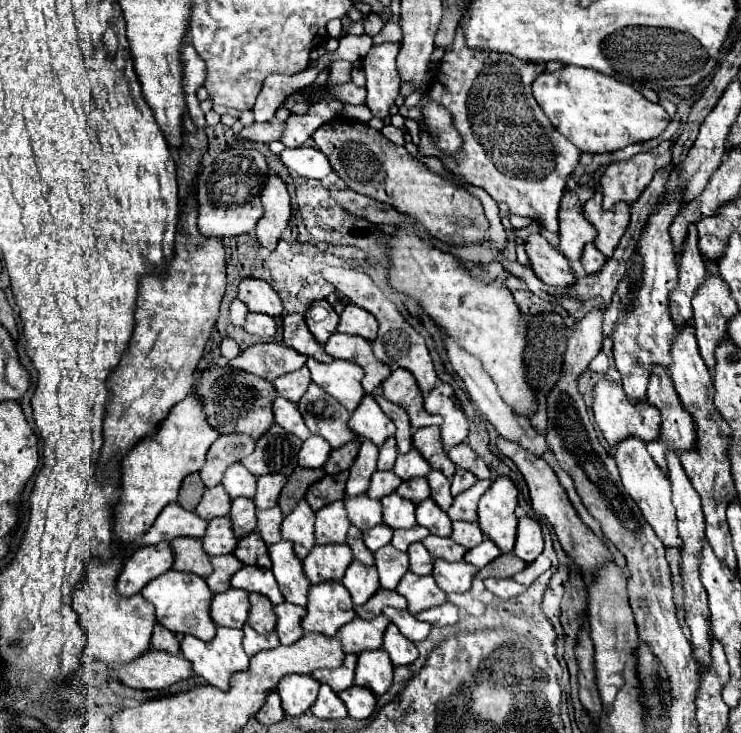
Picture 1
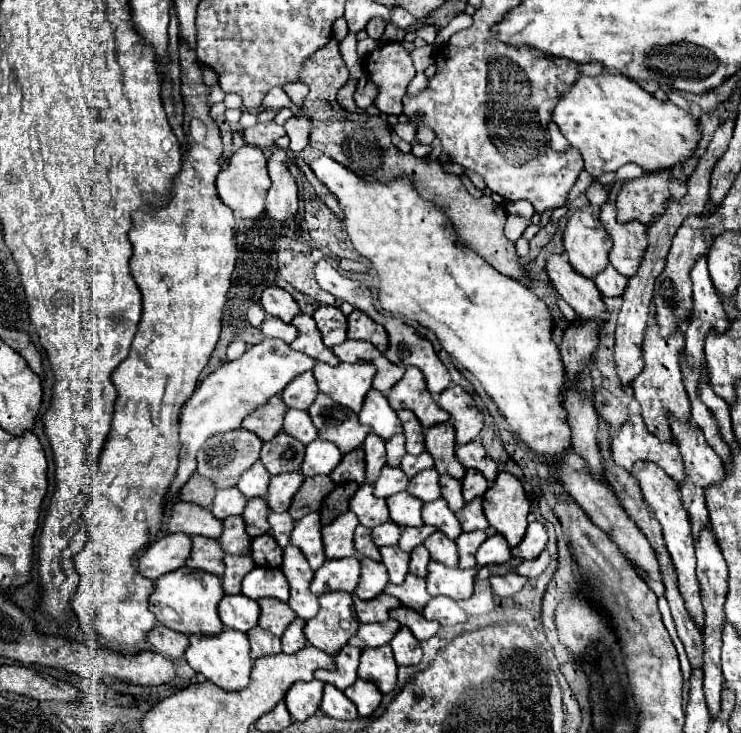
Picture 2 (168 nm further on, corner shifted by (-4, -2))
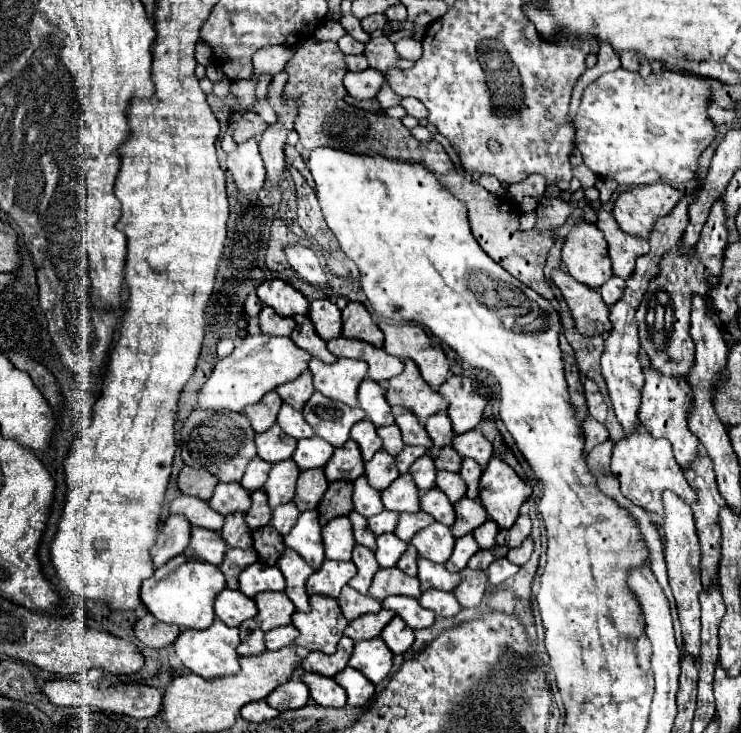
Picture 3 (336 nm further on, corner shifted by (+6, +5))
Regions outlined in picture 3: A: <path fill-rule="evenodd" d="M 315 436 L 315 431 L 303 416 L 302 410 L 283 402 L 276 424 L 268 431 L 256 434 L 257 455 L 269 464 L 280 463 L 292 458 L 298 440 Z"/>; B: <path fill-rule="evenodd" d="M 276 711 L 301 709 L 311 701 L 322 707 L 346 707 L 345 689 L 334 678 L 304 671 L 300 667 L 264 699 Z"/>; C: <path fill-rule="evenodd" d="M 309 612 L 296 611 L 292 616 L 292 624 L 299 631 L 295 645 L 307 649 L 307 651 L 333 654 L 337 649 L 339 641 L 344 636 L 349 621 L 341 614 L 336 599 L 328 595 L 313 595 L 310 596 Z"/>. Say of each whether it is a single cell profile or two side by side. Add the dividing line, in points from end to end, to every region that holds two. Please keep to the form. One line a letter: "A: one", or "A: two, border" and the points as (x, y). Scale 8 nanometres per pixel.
A: two, border (275, 424), (286, 433), (297, 440)
B: two, border (304, 671), (299, 677), (308, 689), (311, 700)
C: one

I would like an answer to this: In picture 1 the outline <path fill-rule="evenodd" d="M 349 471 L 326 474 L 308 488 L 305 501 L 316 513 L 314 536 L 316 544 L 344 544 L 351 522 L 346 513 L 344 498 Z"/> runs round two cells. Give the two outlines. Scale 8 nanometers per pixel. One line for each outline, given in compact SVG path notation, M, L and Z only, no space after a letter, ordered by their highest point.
M344 471L334 475L326 474L322 480L315 481L305 496L313 512L319 512L320 508L335 501L344 501L348 477L349 471Z
M344 501L327 504L316 512L314 536L316 544L344 544L352 526L346 513Z

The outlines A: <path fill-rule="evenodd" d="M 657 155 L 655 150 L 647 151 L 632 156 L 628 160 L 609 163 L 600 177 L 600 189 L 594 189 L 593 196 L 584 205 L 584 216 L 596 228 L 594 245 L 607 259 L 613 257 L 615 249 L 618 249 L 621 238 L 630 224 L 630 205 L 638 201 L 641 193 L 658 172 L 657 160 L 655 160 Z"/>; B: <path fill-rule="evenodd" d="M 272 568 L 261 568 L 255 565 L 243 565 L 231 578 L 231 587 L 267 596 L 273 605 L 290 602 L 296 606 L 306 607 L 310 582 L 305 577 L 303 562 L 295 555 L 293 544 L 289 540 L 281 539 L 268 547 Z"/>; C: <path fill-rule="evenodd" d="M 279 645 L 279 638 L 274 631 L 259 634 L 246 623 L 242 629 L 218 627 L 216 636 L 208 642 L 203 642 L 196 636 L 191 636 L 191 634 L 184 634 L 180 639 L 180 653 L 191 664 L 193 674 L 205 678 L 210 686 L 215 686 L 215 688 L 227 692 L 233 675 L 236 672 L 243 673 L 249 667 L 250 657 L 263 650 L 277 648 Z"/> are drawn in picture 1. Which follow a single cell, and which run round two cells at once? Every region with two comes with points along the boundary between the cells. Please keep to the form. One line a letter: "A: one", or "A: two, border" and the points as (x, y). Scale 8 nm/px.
A: two, border (600, 189), (601, 205), (604, 208), (609, 209), (619, 201), (629, 205)
B: two, border (270, 569), (280, 593), (286, 601)
C: two, border (242, 628), (242, 648), (250, 656)

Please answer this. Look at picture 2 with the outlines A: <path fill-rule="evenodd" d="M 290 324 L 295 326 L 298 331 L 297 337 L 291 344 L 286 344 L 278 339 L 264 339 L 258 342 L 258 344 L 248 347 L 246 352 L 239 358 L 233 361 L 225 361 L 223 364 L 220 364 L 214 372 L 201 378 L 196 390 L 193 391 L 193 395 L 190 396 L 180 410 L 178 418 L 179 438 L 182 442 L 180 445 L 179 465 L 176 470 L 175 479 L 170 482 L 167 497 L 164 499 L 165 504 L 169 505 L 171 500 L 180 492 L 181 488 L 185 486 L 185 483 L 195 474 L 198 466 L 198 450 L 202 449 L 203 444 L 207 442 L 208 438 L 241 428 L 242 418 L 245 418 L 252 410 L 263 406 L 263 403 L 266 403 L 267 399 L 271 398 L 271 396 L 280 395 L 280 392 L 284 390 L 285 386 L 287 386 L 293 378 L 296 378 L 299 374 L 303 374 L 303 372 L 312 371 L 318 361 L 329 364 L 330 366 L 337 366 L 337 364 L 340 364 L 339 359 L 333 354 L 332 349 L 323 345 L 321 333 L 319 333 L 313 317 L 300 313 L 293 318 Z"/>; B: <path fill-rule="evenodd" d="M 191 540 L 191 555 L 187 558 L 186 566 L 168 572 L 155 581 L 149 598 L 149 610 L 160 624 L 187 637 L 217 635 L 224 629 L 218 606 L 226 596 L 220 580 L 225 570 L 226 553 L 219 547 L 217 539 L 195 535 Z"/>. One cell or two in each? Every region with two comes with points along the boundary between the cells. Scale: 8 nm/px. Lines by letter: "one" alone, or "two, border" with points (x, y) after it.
A: two, border (289, 344), (304, 352), (318, 360)
B: two, border (186, 566), (214, 573), (219, 577)

